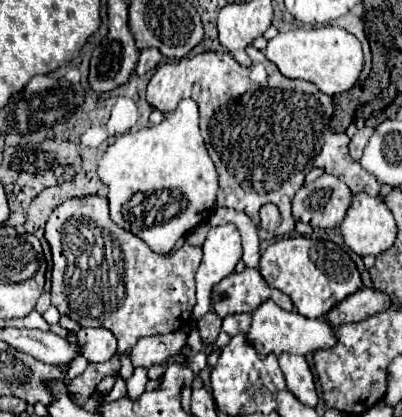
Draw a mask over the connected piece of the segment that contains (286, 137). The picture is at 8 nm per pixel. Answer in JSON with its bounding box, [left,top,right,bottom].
[146,45,380,240]

